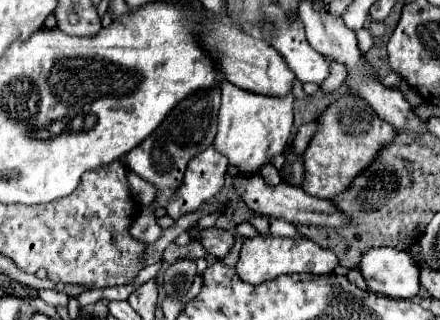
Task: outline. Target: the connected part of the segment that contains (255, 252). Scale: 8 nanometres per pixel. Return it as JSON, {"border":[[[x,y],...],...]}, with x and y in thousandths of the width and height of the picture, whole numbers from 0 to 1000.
{"border":[[[586,734],[573,747],[559,747],[545,784],[545,809],[536,828],[536,853],[550,878],[568,891],[591,891],[605,878],[623,878],[627,866],[645,853],[705,853],[705,859],[750,859],[768,834],[768,809],[759,784],[732,778],[714,766],[705,747],[686,753],[659,753],[659,747],[636,747],[636,741],[614,741],[614,734]]]}

